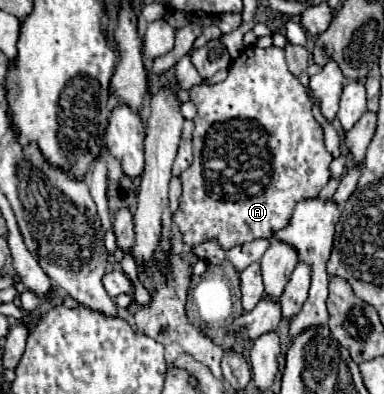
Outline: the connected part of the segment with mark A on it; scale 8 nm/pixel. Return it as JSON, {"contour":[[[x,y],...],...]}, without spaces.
{"contour":[[[248,46],[240,52],[240,56],[232,62],[230,70],[228,70],[228,78],[220,84],[198,84],[190,88],[190,100],[196,104],[196,118],[194,118],[194,162],[186,168],[186,172],[180,174],[182,180],[182,196],[180,196],[180,206],[176,210],[176,224],[180,228],[180,232],[184,234],[184,242],[190,248],[196,248],[204,242],[218,242],[218,246],[222,250],[230,250],[234,246],[258,240],[258,238],[266,238],[270,240],[278,230],[286,228],[294,206],[298,200],[310,198],[310,196],[318,196],[320,190],[328,184],[330,180],[330,162],[332,162],[332,154],[324,148],[324,138],[322,138],[322,128],[320,124],[314,120],[312,116],[312,104],[308,100],[306,88],[288,72],[286,68],[286,58],[284,58],[284,50],[280,48],[258,48],[258,46]]]}

